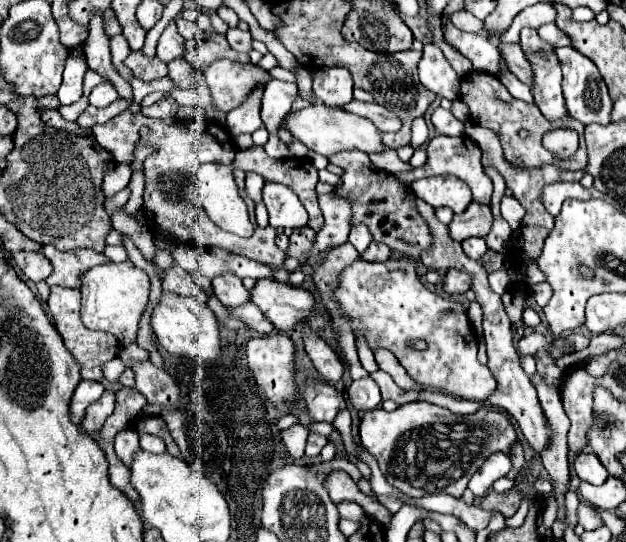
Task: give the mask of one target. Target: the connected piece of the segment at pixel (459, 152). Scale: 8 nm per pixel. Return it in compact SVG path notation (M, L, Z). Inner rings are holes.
M435 136L429 144L427 144L427 164L425 168L425 176L439 176L439 174L455 174L459 176L463 182L469 184L471 192L473 192L473 200L479 204L489 204L491 200L491 192L493 192L493 182L491 178L483 172L481 166L481 150L479 146L467 136Z

